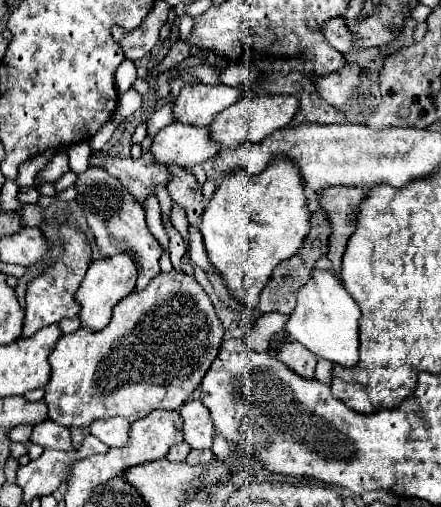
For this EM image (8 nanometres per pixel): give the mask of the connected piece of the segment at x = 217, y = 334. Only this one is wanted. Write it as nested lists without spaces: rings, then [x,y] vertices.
[[[170,270],[170,272],[160,272],[158,276],[152,278],[152,282],[144,288],[144,290],[134,290],[132,294],[128,294],[126,298],[122,298],[116,306],[114,306],[114,314],[112,314],[112,320],[110,324],[104,328],[104,330],[98,330],[98,332],[92,332],[88,328],[78,328],[76,332],[72,334],[64,334],[58,342],[56,342],[56,348],[52,350],[50,354],[50,366],[52,366],[52,376],[50,376],[50,382],[44,386],[44,402],[48,406],[48,418],[62,424],[62,426],[74,426],[74,428],[88,428],[90,422],[98,420],[98,418],[112,418],[112,416],[122,416],[126,418],[128,422],[134,422],[134,420],[140,420],[140,418],[146,418],[152,410],[180,410],[180,406],[190,398],[190,394],[200,386],[204,374],[208,372],[212,360],[216,358],[218,354],[218,348],[220,348],[220,342],[222,342],[222,336],[224,336],[224,328],[222,328],[222,322],[220,318],[216,316],[216,310],[214,310],[214,304],[210,300],[210,296],[204,292],[204,288],[192,278],[192,274],[186,274],[186,272],[178,272],[178,270]]]

